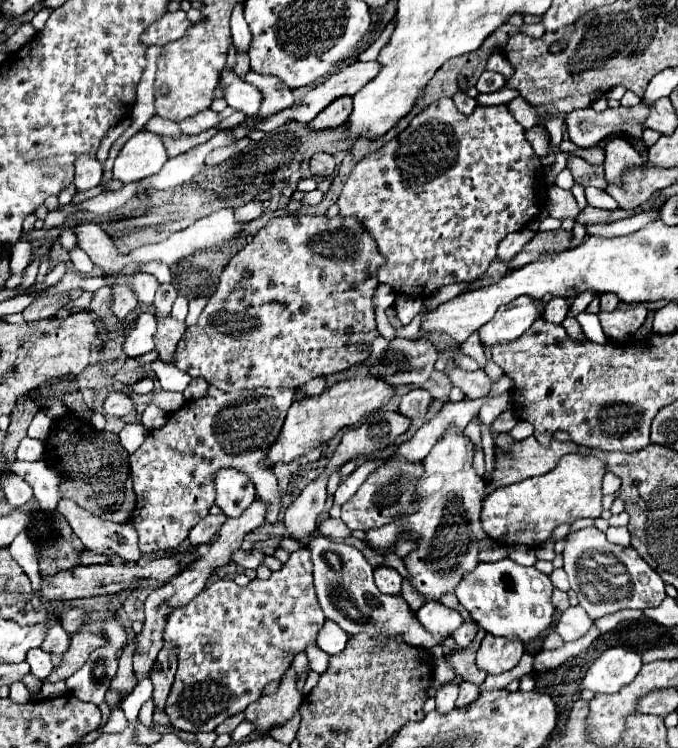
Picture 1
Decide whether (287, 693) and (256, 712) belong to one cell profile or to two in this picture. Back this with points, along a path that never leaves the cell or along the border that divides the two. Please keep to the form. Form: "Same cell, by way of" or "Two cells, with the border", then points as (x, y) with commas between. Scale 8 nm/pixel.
Same cell, by way of (273, 706)

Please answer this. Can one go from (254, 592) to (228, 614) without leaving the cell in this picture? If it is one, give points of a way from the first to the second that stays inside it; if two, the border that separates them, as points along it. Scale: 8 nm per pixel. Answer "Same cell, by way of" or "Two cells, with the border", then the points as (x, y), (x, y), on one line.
Same cell, by way of (233, 608)

